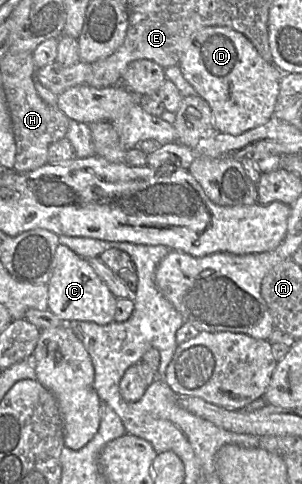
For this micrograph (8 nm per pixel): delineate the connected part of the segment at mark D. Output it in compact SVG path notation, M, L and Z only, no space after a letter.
M225 26L205 27L189 40L178 66L209 104L216 132L240 135L274 117L283 73L265 61L244 34Z

